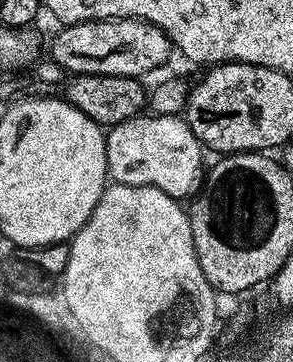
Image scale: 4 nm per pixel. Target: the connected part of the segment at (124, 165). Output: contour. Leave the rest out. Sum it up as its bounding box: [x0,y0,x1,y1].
[104,115,202,199]

